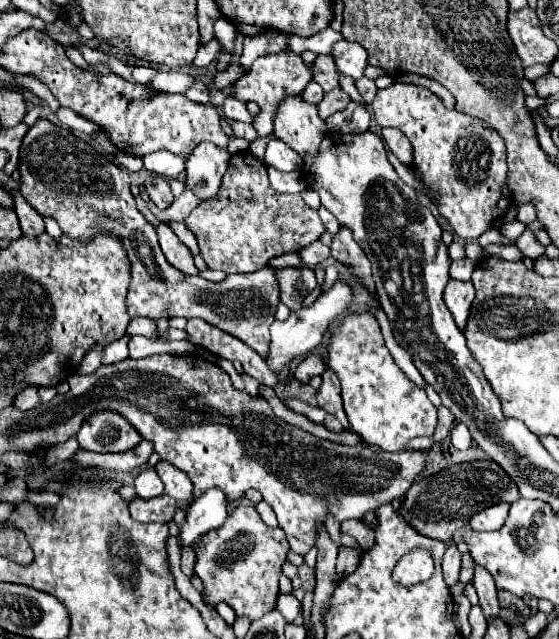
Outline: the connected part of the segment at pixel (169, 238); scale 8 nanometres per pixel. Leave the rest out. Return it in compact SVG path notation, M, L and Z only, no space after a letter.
M167 224L157 226L157 236L159 236L161 250L163 250L169 264L173 264L183 274L197 274L199 272L197 266L193 264L191 250L175 236L175 232Z

